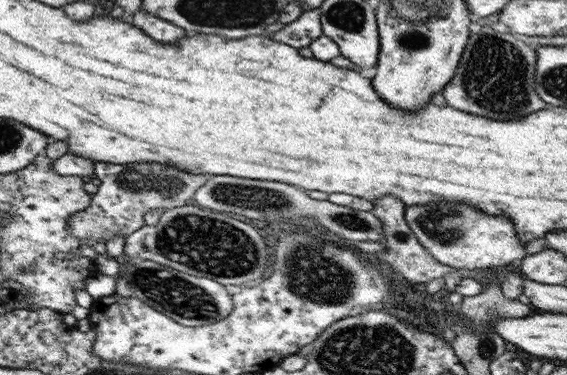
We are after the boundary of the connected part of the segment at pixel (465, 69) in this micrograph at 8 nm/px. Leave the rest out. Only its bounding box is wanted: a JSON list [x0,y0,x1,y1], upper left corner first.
[441,26,545,121]

